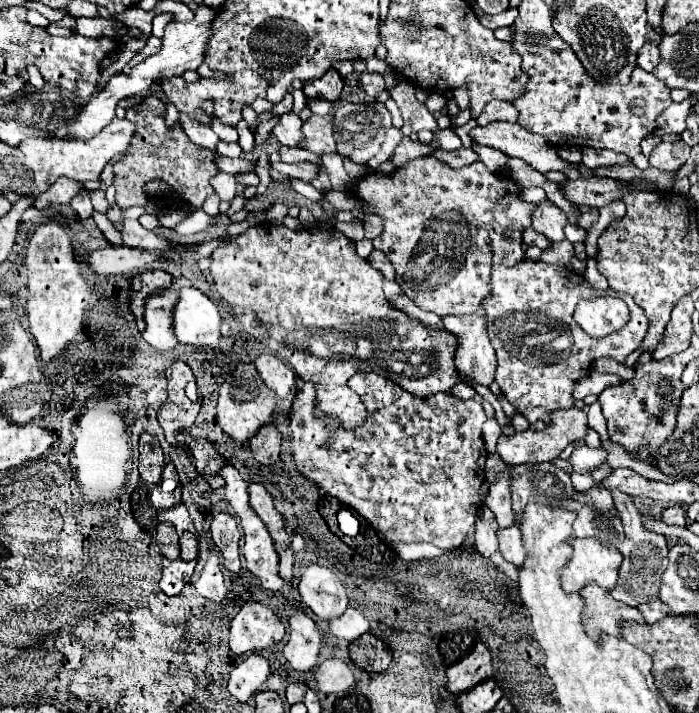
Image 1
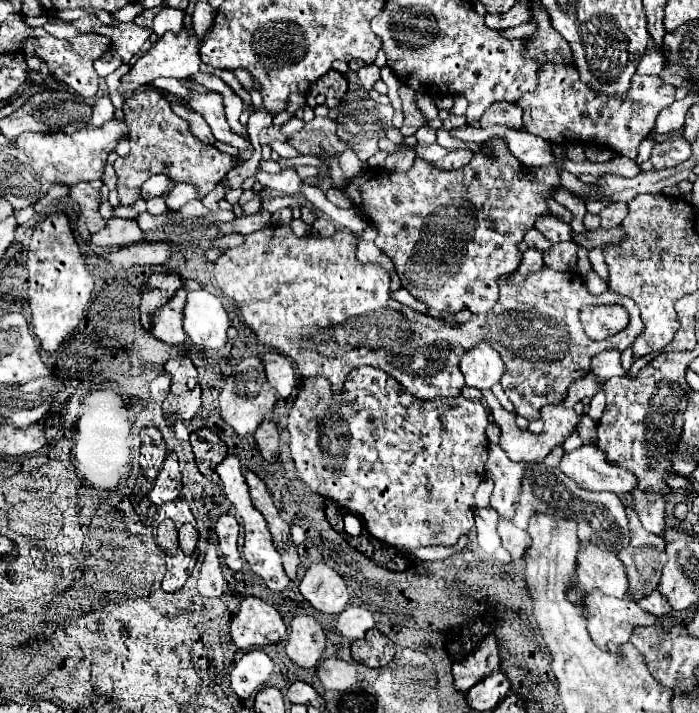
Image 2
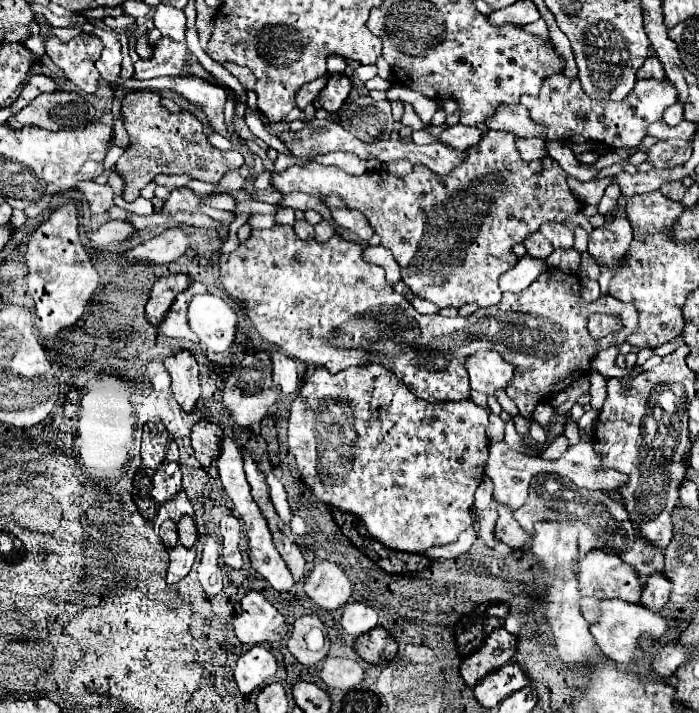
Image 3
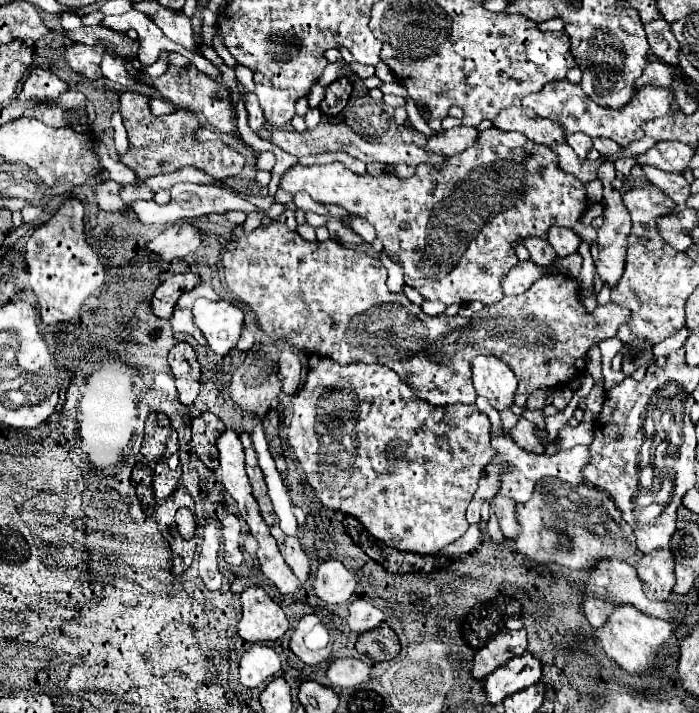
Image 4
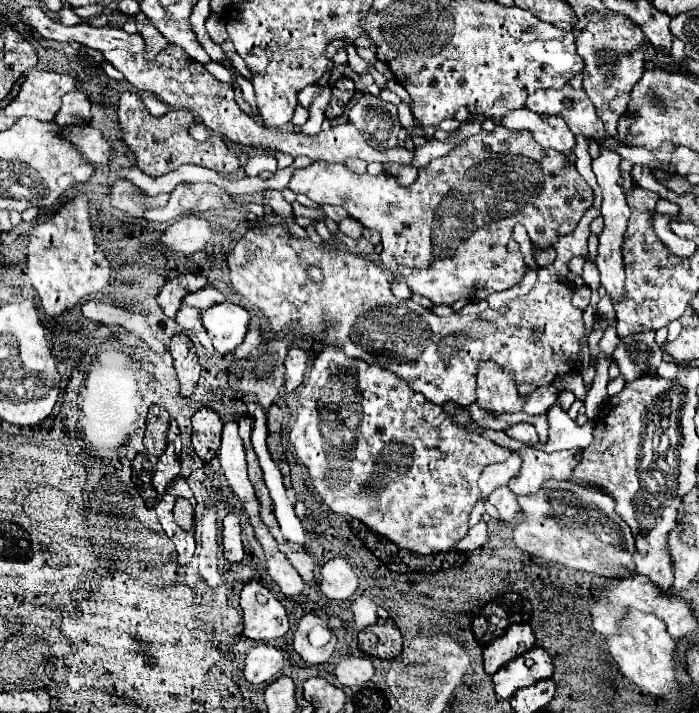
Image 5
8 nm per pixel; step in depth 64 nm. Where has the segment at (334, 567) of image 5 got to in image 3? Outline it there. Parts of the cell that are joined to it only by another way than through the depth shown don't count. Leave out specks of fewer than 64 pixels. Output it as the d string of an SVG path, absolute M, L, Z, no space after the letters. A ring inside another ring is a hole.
M320 562L304 578L304 594L324 610L338 610L348 602L352 584L336 564Z

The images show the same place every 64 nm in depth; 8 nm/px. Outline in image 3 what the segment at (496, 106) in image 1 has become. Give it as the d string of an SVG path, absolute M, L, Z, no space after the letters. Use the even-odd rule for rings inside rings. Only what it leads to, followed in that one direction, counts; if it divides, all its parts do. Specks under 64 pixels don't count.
M500 104L494 116L490 116L490 120L484 120L484 124L490 130L506 130L514 136L534 136L546 140L546 130L530 120L530 114L522 104Z

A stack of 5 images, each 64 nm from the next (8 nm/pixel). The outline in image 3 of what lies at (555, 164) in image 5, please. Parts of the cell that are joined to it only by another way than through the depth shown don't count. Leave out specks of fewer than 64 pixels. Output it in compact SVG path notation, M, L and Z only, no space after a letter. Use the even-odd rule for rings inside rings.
M488 130L488 132L484 134L484 138L482 138L476 146L468 148L466 152L468 152L466 160L464 160L458 168L454 168L450 174L446 174L446 176L434 174L434 172L432 172L430 168L426 168L424 164L416 164L414 170L412 170L408 176L396 176L396 174L392 174L392 172L388 172L388 170L384 170L384 168L382 168L382 170L366 172L366 174L362 174L362 176L350 176L350 174L346 174L344 170L340 170L340 168L336 168L336 166L322 166L322 164L312 162L312 164L308 164L308 166L290 166L288 170L284 170L284 172L280 172L280 174L270 174L270 184L272 184L278 192L282 192L282 194L308 192L308 194L312 194L312 196L316 196L316 198L326 198L328 194L338 194L338 196L346 202L348 208L360 210L360 212L366 216L366 220L370 222L370 226L374 228L374 232L380 236L380 246L388 248L388 250L392 252L392 256L394 256L394 260L400 264L402 280L404 280L404 284L412 290L414 296L418 296L418 298L422 298L422 300L428 300L428 302L436 304L438 308L462 308L464 304L478 304L480 308L488 308L488 306L498 304L500 298L502 298L502 292L500 292L500 286L498 286L498 278L500 278L504 272L508 272L510 268L514 268L516 262L518 262L518 256L512 252L512 246L518 244L518 242L522 242L522 240L526 238L526 240L524 240L524 246L526 246L528 254L534 256L534 258L546 260L546 258L552 254L554 246L538 232L540 224L542 224L542 222L560 222L560 224L564 224L564 218L570 216L570 214L574 214L574 212L580 212L582 204L580 204L578 198L570 192L570 188L568 188L568 184L566 184L566 172L558 166L558 162L554 162L550 156L544 158L544 160L536 160L536 162L524 162L524 160L518 156L518 150L516 150L516 146L514 146L514 136L512 136L510 132Z

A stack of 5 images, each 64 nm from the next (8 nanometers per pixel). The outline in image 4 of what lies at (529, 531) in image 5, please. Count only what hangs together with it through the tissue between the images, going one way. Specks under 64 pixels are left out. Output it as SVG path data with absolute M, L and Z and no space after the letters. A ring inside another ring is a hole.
M546 478L536 484L534 496L526 504L516 506L516 518L522 526L522 532L514 544L516 552L536 562L556 562L572 570L592 568L600 556L608 556L608 544L616 540L616 536L634 536L630 524L622 520L622 514L610 494L594 486L572 486L554 478ZM542 530L558 530L560 534L568 534L572 540L572 552L540 550Z

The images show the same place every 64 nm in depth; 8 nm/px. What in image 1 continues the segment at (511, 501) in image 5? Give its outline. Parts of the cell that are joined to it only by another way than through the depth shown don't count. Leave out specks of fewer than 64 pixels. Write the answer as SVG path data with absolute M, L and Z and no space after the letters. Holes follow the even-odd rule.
M516 526L498 530L498 552L502 554L504 560L514 564L516 568L522 566L524 562L524 546L522 546L522 534Z

